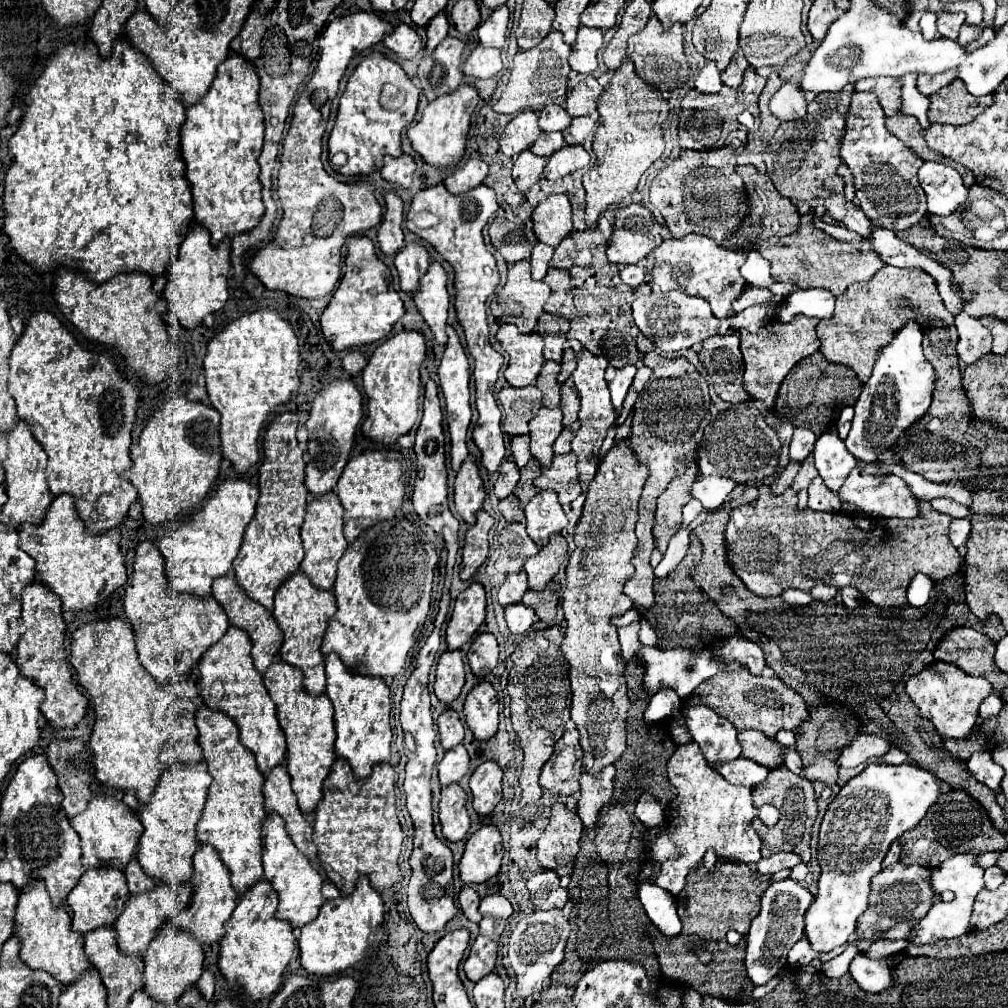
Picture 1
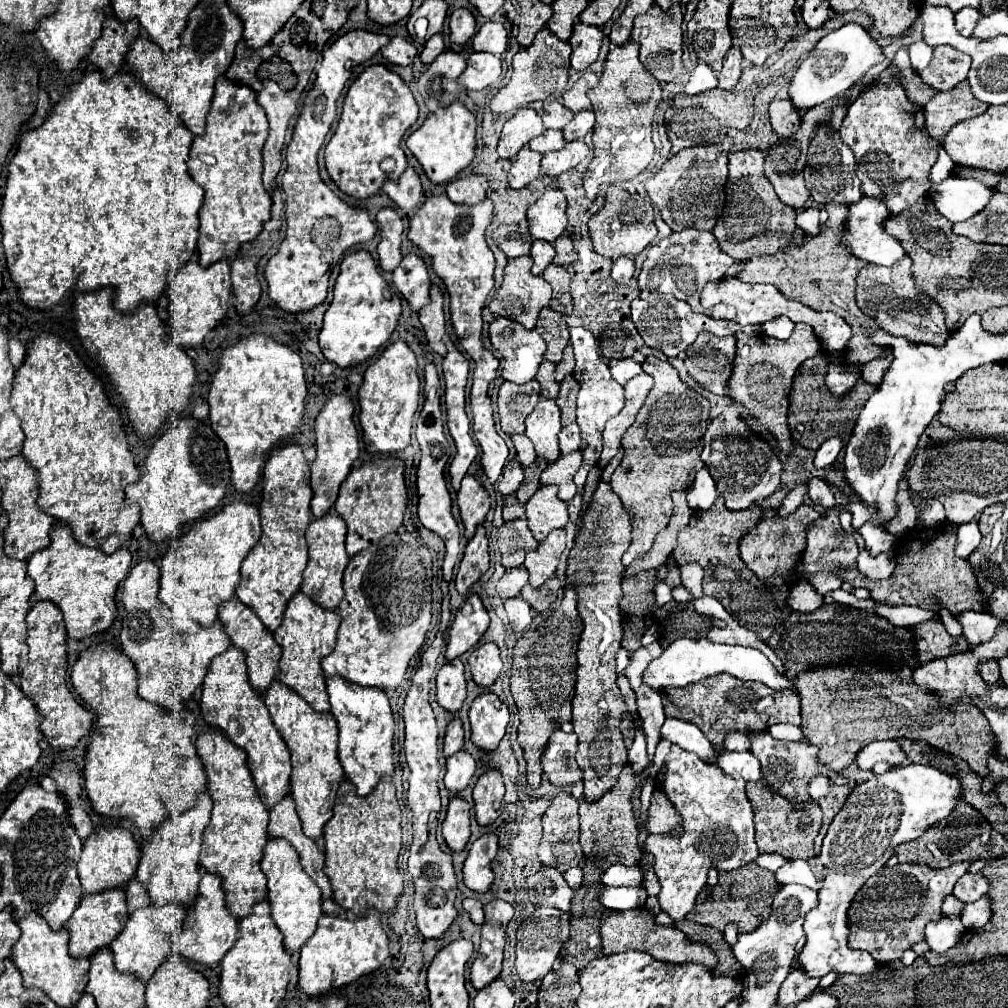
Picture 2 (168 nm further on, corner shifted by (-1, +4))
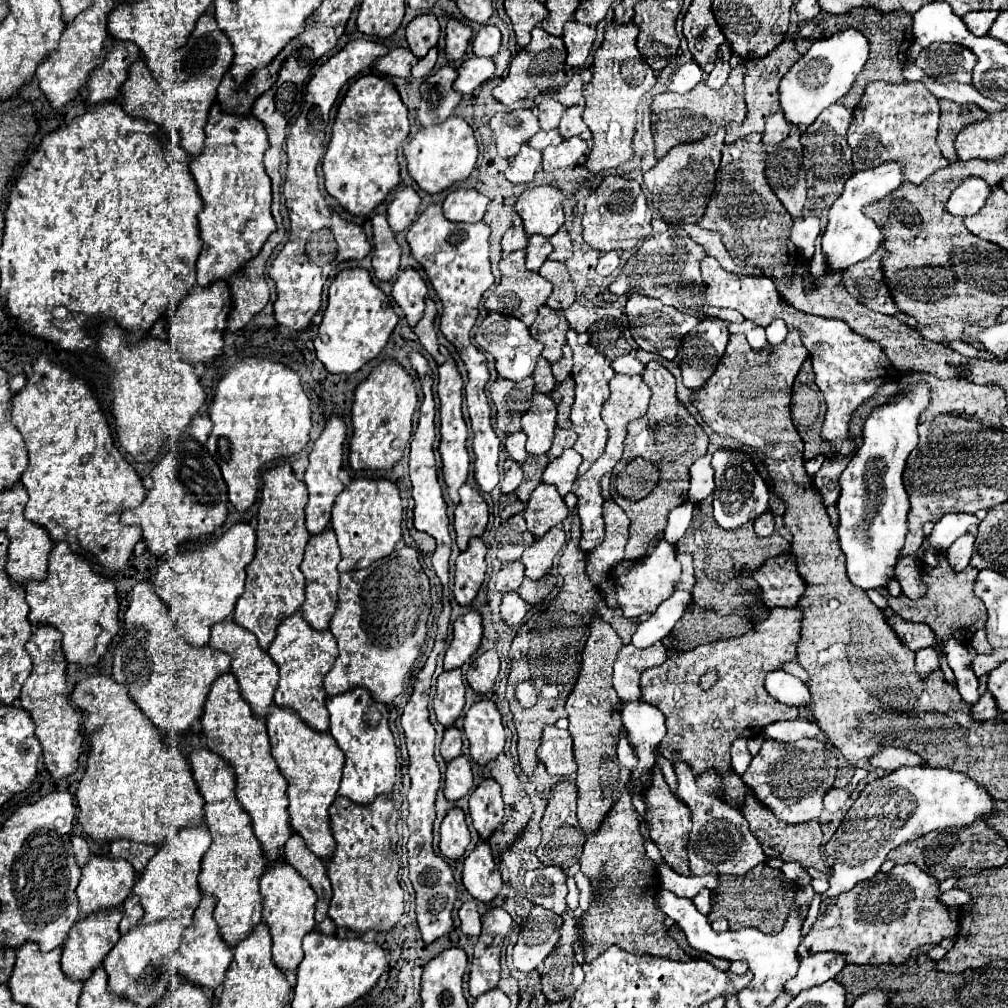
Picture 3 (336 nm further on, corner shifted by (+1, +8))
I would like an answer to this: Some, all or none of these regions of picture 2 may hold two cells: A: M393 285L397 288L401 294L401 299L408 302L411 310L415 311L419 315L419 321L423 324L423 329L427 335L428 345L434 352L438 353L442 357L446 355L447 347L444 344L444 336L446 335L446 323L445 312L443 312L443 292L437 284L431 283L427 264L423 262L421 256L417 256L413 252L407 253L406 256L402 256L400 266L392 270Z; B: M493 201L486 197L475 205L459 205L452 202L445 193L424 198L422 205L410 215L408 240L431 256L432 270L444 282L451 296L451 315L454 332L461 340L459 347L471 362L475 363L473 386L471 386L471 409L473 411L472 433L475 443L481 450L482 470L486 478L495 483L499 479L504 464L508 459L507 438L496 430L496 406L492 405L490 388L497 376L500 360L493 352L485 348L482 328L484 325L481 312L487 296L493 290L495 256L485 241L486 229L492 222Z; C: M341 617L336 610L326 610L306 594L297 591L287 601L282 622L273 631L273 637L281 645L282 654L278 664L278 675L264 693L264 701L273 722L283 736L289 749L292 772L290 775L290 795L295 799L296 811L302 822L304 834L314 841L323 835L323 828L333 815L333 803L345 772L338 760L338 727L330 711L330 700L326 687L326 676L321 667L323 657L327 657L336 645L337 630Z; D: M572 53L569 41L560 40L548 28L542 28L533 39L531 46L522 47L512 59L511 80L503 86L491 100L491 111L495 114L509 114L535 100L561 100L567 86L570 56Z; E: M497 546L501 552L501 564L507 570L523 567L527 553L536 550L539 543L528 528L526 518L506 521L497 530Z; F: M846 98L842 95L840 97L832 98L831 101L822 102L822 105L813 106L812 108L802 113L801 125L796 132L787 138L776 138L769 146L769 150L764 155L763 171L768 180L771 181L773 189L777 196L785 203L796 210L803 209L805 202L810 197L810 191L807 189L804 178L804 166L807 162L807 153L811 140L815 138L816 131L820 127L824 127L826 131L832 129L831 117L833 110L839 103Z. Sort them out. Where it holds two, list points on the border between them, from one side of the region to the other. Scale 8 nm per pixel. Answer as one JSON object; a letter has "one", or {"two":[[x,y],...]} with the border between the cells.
{"A":{"two":[[432,285],[429,288],[429,300],[418,312]]},"B":"one","C":{"two":[[276,679],[296,691],[315,710],[329,711]]},"D":"one","E":"one","F":"one"}

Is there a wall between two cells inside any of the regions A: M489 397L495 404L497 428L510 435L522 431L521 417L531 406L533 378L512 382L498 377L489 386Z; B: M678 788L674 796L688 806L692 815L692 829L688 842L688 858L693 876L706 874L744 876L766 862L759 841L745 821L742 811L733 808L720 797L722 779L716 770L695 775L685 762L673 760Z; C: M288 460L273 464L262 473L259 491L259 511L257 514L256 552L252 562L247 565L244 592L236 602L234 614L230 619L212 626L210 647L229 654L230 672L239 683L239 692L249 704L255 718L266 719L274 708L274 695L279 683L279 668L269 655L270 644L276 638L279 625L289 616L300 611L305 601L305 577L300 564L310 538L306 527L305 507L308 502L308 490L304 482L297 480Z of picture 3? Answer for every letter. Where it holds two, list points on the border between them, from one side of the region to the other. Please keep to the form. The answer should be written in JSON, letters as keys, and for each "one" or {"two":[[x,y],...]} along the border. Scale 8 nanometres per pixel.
{"A":"one","B":"one","C":{"two":[[231,617],[238,625],[248,629],[255,636],[257,643],[267,652]]}}

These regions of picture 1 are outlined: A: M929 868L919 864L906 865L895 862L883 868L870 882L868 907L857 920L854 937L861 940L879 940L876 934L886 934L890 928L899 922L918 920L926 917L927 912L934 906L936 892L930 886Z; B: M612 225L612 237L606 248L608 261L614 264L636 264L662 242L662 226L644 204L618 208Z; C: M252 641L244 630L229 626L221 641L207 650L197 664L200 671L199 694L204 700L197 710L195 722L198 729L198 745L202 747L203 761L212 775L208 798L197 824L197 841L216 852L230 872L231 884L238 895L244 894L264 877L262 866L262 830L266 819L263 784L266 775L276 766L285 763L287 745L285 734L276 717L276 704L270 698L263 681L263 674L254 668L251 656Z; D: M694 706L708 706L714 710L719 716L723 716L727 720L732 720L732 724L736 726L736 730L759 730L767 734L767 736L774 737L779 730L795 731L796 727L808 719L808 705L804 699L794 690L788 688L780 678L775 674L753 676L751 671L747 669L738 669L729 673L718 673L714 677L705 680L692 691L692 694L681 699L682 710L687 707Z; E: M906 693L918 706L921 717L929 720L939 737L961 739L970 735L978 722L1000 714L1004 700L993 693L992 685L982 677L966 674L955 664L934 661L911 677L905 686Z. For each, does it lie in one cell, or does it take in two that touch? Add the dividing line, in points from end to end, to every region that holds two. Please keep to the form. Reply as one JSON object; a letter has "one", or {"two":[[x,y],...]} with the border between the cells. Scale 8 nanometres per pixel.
{"A":"one","B":"one","C":{"two":[[203,705],[222,711],[233,721],[239,740],[251,751],[257,769],[264,777]]},"D":"one","E":{"two":[[992,692],[977,707],[979,719]]}}

